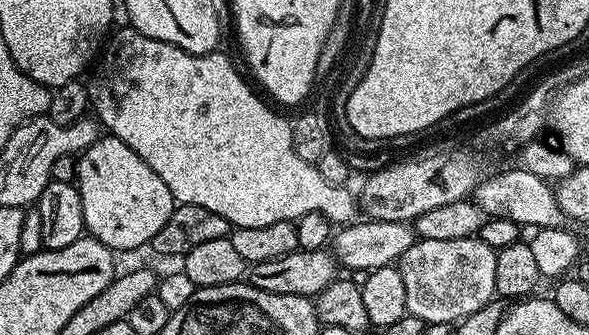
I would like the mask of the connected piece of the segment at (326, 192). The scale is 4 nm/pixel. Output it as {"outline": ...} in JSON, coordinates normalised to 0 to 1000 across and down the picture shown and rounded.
{"outline":[[[224,78],[197,90],[180,119],[178,137],[153,215],[153,224],[156,221],[154,248],[146,251],[153,328],[158,334],[160,352],[187,400],[212,421],[212,433],[219,433],[219,445],[226,445],[226,457],[233,457],[233,469],[239,469],[239,481],[246,481],[246,493],[253,493],[253,504],[260,504],[260,516],[267,516],[267,528],[273,528],[273,540],[280,540],[280,564],[287,564],[299,609],[341,612],[341,624],[355,624],[355,636],[368,636],[368,648],[382,648],[382,660],[389,660],[394,681],[463,672],[470,660],[504,660],[511,648],[518,648],[518,636],[545,636],[565,672],[594,669],[604,651],[603,630],[606,642],[606,594],[599,570],[594,570],[594,555],[559,552],[559,540],[552,540],[552,528],[545,528],[537,490],[520,487],[511,481],[511,469],[504,469],[504,445],[497,433],[497,397],[494,394],[496,370],[486,367],[470,334],[458,331],[426,275],[428,251],[424,245],[419,251],[406,227],[404,206],[382,167],[372,161],[324,164],[301,134],[287,134],[280,122],[246,110]]]}

